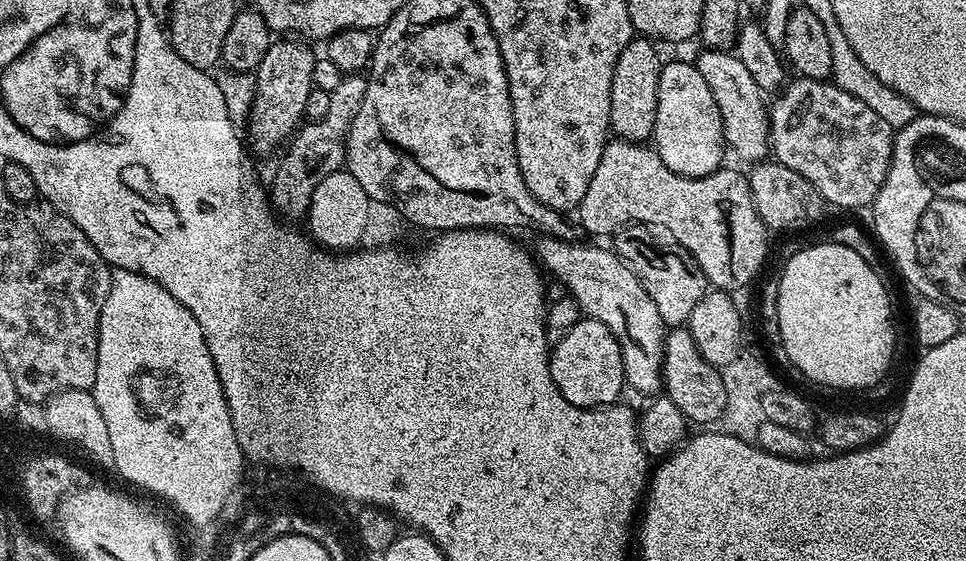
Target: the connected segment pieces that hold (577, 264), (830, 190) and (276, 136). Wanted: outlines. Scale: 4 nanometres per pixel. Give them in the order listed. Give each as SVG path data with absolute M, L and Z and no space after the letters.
M541 235L534 247L534 255L545 269L548 268L565 284L581 313L589 320L602 322L614 334L622 354L624 383L629 389L652 398L661 391L664 378L664 338L666 326L654 298L646 294L642 282L624 265L615 251L595 248L571 240L555 240Z
M793 79L780 88L776 101L771 101L768 113L770 129L770 152L774 160L790 170L802 174L814 186L821 198L836 208L867 209L876 199L878 190L886 182L886 174L892 161L892 142L894 130L890 122L874 114L866 102L846 94L837 84L822 80Z
M300 38L277 40L280 40L277 44L276 41L269 43L266 54L254 73L256 97L246 121L252 137L247 137L246 144L257 157L274 151L276 147L279 149L301 127L305 119L304 111L308 108L308 99L311 98L312 92L314 93L312 75L318 59L317 53L312 53L307 48L309 45Z

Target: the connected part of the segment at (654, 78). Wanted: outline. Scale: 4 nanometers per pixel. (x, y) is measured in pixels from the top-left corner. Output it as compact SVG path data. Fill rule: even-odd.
M634 38L618 54L614 78L610 86L610 128L619 139L648 142L656 125L658 110L658 78L662 59L656 53L657 45L648 38Z

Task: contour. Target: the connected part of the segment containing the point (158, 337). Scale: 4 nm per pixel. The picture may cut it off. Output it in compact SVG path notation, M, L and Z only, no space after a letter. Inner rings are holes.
M115 269L110 282L110 294L106 294L106 306L102 306L100 319L100 337L98 338L98 374L94 386L90 390L97 400L98 409L102 412L103 421L106 422L107 433L110 434L111 449L115 471L120 471L124 480L145 488L148 492L157 492L165 496L173 504L175 511L188 512L192 520L208 520L216 508L220 508L220 500L224 500L224 492L232 488L232 480L236 480L236 472L246 472L246 457L238 446L234 434L234 426L230 422L230 410L226 406L226 398L222 394L222 382L218 378L218 370L214 366L214 358L210 358L210 350L204 341L202 328L198 326L198 318L170 294L158 282L146 278L142 274L134 274L130 270Z

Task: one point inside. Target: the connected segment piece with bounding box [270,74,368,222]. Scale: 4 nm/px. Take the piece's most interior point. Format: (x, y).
(317, 149)

